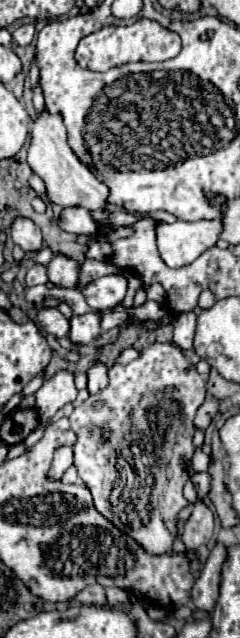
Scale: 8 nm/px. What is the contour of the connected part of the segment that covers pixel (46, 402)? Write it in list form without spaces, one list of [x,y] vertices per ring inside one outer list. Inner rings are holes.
[[[59,371],[49,381],[43,383],[43,387],[35,393],[35,399],[37,399],[35,409],[37,409],[39,417],[41,417],[41,409],[47,409],[45,411],[47,417],[53,417],[57,413],[57,409],[61,409],[63,405],[77,399],[73,375],[69,371]]]

